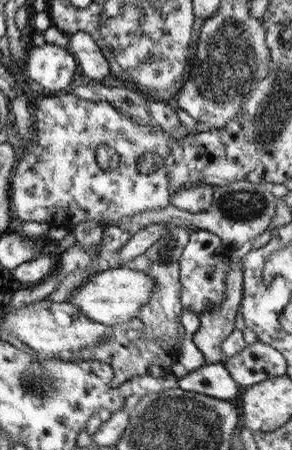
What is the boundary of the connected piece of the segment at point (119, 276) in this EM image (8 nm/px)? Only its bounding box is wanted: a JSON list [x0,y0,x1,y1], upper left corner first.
[66,266,153,327]

